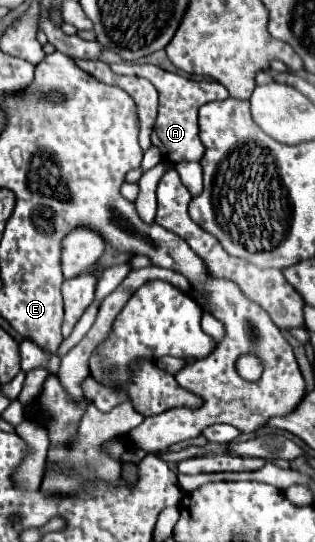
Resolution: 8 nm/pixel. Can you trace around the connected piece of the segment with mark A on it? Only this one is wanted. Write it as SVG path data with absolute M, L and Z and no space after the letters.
M125 63L131 65L133 73L127 75L137 75L149 79L158 91L158 113L153 129L153 145L161 149L161 155L171 161L171 163L183 163L183 161L201 161L203 159L203 143L199 139L199 127L197 127L197 111L201 105L217 99L227 99L229 93L221 83L209 83L209 81L189 81L181 75L163 71L157 65L143 65L143 63Z

